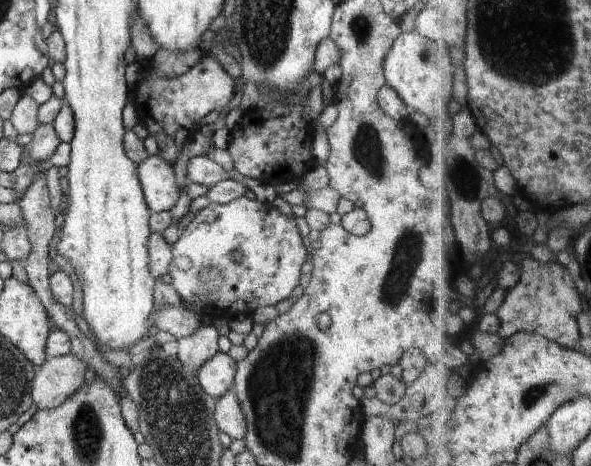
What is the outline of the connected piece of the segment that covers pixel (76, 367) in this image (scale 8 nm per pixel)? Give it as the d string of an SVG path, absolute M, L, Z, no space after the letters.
M72 353L61 357L48 357L46 362L36 368L31 388L31 397L36 408L53 409L60 406L69 396L72 396L82 385L86 374L86 365Z

